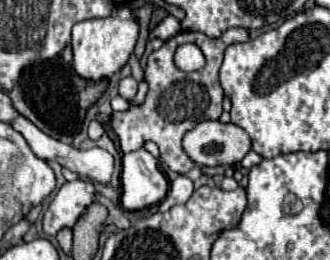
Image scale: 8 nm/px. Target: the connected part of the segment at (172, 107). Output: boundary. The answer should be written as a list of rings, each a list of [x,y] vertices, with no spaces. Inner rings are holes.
[[[229,28],[221,38],[211,40],[203,32],[183,30],[177,36],[169,38],[159,50],[149,56],[145,76],[149,82],[149,90],[143,104],[131,104],[129,110],[117,112],[111,116],[111,126],[119,136],[123,154],[143,148],[145,142],[155,142],[161,150],[161,162],[177,174],[187,174],[197,164],[193,160],[183,160],[183,146],[181,140],[187,130],[191,130],[201,120],[217,120],[223,112],[223,88],[219,84],[219,68],[223,62],[223,52],[229,44],[247,42],[249,32],[245,28]],[[181,44],[197,44],[205,52],[207,64],[195,72],[183,72],[173,64],[173,54]]]

